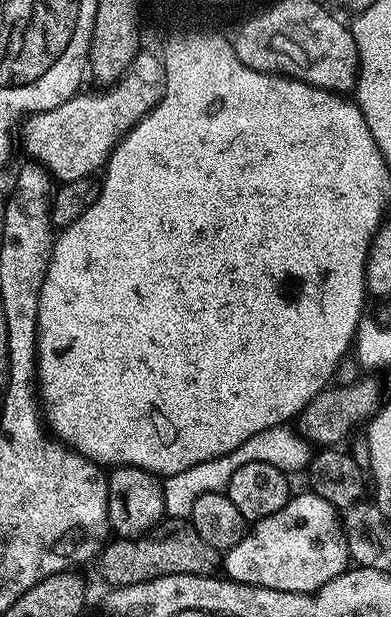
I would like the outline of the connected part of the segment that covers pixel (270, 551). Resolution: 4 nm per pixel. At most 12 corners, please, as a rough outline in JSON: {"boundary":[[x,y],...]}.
{"boundary":[[312,491],[252,522],[224,576],[313,593],[345,572],[339,510]]}

